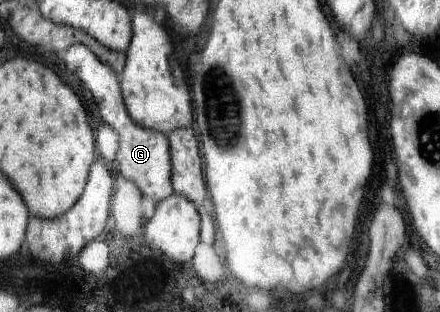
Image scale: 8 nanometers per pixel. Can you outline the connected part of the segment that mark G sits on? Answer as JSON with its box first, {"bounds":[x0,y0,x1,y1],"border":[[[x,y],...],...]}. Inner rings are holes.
{"bounds":[64,44,173,204],"border":[[[73,44],[64,54],[65,64],[82,80],[84,86],[92,92],[102,120],[110,125],[119,136],[119,147],[116,153],[115,171],[126,180],[132,181],[143,195],[158,204],[173,193],[171,181],[171,150],[166,134],[144,128],[136,124],[128,114],[119,78],[113,69],[104,64],[86,45]]]}

